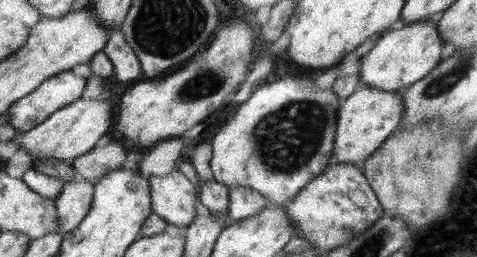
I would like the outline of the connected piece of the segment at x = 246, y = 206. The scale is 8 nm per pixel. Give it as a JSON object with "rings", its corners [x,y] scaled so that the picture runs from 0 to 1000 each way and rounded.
{"rings":[[[522,728],[480,735],[478,840],[484,860],[501,864],[547,825],[560,794],[560,774]]]}

